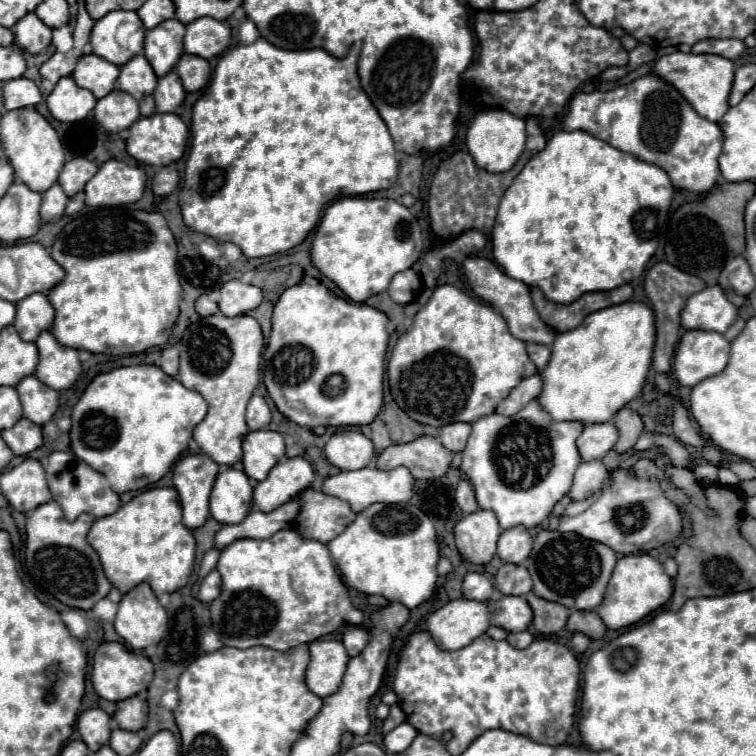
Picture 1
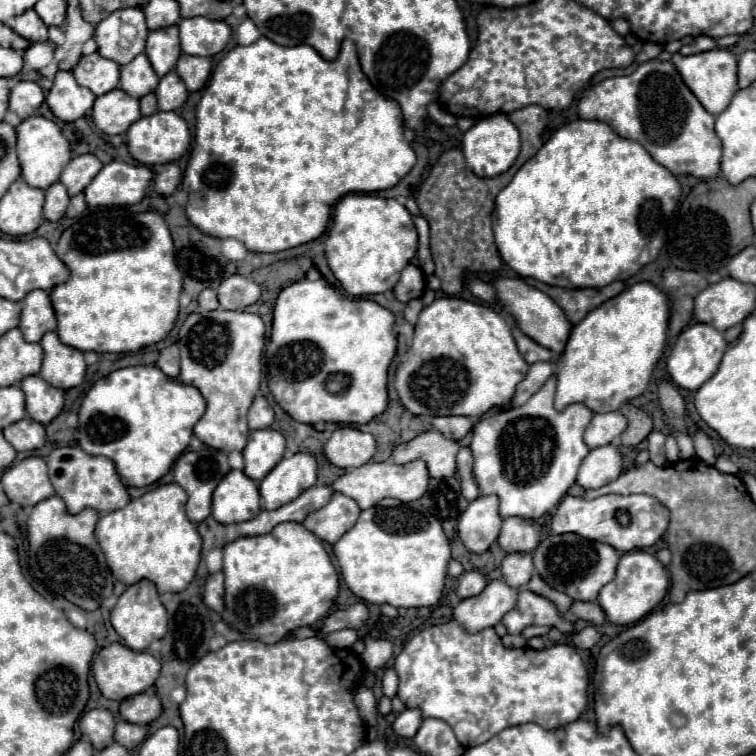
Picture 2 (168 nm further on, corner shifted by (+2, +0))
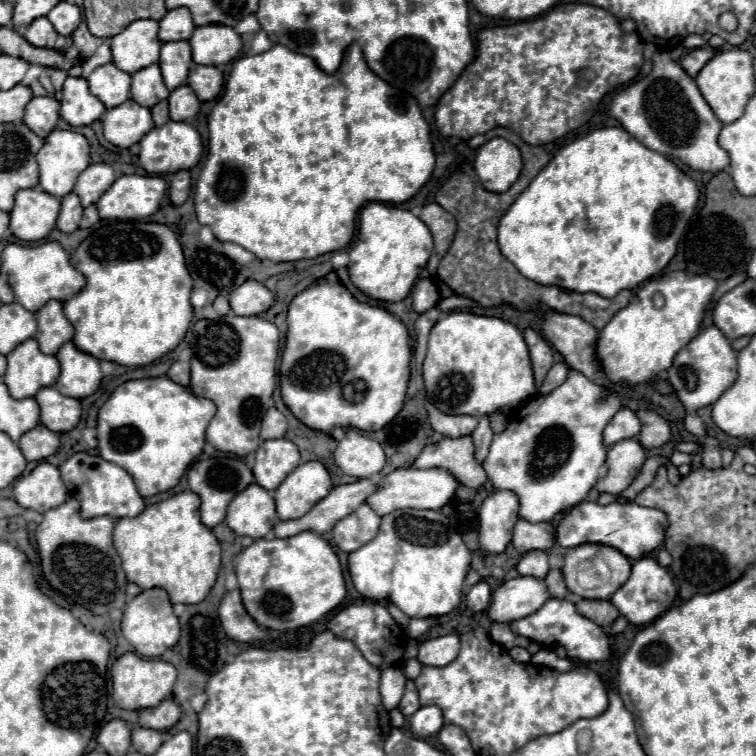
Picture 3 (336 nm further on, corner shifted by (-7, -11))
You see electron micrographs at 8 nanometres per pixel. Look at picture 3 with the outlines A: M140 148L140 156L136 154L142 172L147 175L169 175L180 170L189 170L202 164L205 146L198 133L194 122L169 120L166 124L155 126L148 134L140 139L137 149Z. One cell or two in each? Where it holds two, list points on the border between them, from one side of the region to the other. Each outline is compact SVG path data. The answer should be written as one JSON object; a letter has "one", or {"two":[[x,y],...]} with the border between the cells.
{"A":"one"}

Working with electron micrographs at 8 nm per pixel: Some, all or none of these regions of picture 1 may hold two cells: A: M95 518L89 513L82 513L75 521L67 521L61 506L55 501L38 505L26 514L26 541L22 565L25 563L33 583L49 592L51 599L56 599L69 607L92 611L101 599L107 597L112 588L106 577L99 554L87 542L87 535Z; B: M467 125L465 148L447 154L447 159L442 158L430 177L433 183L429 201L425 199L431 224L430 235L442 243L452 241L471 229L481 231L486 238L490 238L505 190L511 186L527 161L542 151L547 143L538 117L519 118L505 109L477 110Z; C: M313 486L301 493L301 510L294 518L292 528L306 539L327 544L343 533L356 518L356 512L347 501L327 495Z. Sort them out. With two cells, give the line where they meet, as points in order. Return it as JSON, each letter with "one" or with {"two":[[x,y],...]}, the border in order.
{"A":"one","B":{"two":[[524,118],[525,146],[509,170],[489,172],[478,166],[465,148]]},"C":"one"}

